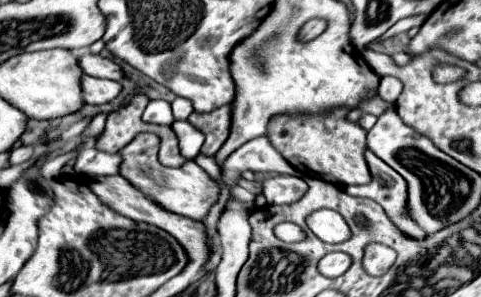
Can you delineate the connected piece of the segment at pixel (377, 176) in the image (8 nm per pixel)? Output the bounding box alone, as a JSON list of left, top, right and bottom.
[343,149,409,223]

